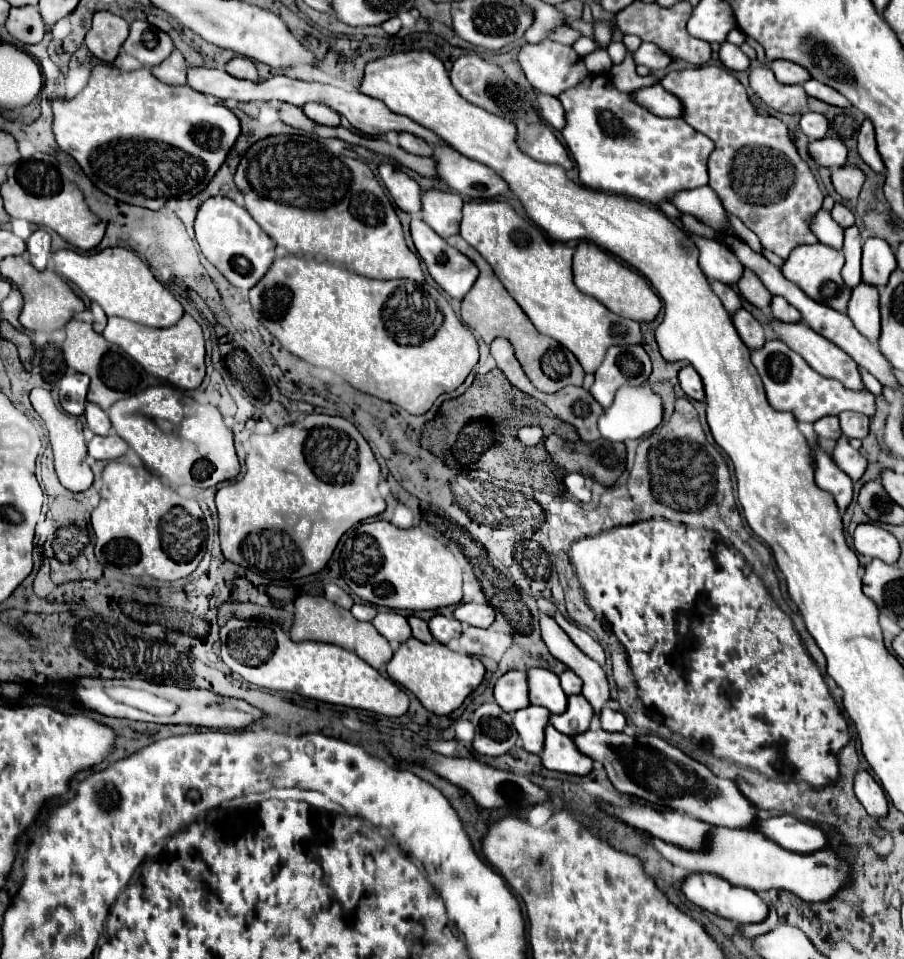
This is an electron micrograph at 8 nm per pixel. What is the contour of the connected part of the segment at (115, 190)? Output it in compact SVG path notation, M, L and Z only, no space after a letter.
M101 63L93 69L89 83L79 95L73 99L53 99L53 133L57 145L69 153L93 185L109 197L125 197L125 185L137 185L137 173L117 173L121 165L117 165L117 157L105 157L105 149L113 149L113 145L121 145L121 141L153 141L153 145L173 145L173 149L181 149L185 157L193 157L193 161L201 165L201 173L197 173L197 177L201 177L201 181L197 181L197 189L203 191L223 165L229 149L239 137L239 131L239 119L225 105L209 103L203 93L197 93L189 85L165 85L153 77L149 67L121 71L109 63Z

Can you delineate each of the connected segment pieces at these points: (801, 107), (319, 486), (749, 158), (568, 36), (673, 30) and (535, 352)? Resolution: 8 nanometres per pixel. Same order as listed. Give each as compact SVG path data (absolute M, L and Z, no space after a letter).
M769 67L751 69L749 83L753 91L775 111L781 113L805 113L807 111L807 93L801 85L779 83Z
M313 413L305 421L293 423L293 425L285 425L285 427L277 429L271 435L251 435L251 451L247 453L245 465L247 465L245 477L241 481L233 483L233 485L221 487L217 491L217 495L215 495L215 505L217 505L217 511L219 511L221 551L223 551L225 559L229 559L229 561L233 561L233 563L237 563L241 567L253 569L255 573L261 573L261 577L267 577L267 579L299 579L299 577L307 577L307 575L319 573L327 565L327 561L331 559L341 535L347 529L351 529L353 525L357 525L357 523L361 523L361 521L365 521L369 517L375 517L375 515L385 511L385 501L379 497L379 491L377 491L379 463L375 461L375 455L373 455L369 443L363 439L363 435L357 431L357 427L351 421L343 419L343 417Z
M723 67L669 71L659 83L681 101L683 119L715 143L709 157L709 187L717 193L723 209L741 219L767 251L783 259L799 245L817 243L809 229L809 217L821 209L823 193L791 143L787 125L777 117L759 115L741 81Z
M571 27L557 29L557 33L551 33L551 35L549 35L549 39L557 41L557 43L563 43L563 45L573 45L579 37L581 37L581 33L575 31L575 29L571 29Z
M633 1L629 7L621 9L615 15L615 27L623 33L623 35L637 35L641 41L649 41L655 43L661 51L665 51L669 57L675 59L683 59L687 63L693 65L703 65L711 59L711 45L707 41L695 39L687 33L685 25L691 17L691 3L689 1L681 1L669 9L657 5L657 3L643 3L643 1Z
M461 235L449 237L447 243L453 245L455 249L459 249L461 253L465 253L479 267L479 279L475 281L473 289L465 295L465 301L461 303L461 317L467 323L467 327L477 331L485 343L491 343L495 337L507 337L513 343L517 359L521 361L527 377L533 381L533 385L537 389L541 389L545 393L555 393L555 391L563 389L565 385L581 385L585 371L579 365L579 361L575 359L575 355L571 351L567 351L561 343L557 343L555 339L551 339L547 335L541 335L533 327L533 323L523 313L523 309L517 305L517 301L507 293L503 283L497 279L491 265L465 239L461 239Z

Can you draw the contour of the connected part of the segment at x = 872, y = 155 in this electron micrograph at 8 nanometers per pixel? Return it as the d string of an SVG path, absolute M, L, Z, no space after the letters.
M869 119L863 121L861 131L859 131L859 155L863 157L863 161L877 173L885 171L885 163L877 151L877 141L875 141L875 129L873 123Z

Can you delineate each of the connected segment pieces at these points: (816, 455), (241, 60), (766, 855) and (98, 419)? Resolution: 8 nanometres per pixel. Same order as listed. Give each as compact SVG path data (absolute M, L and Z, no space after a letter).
M813 445L813 463L815 463L815 481L821 489L829 491L835 497L835 503L839 511L843 513L853 497L853 481L847 473L843 473L837 463L833 461L831 453L827 453L823 447Z
M235 57L235 59L231 59L231 61L227 63L225 71L227 71L229 75L237 77L237 79L259 81L259 77L257 77L257 69L255 69L253 61L251 61L251 59L247 59L247 57Z
M713 827L701 851L689 851L677 845L669 845L645 833L643 837L651 841L655 849L673 865L679 865L691 873L721 875L729 883L755 889L757 893L765 893L769 889L785 889L799 895L803 901L823 901L825 897L833 897L849 881L849 869L845 869L845 861L841 861L831 849L821 849L807 855L793 853L779 847L773 841L767 841L767 837L751 829L743 831L743 829Z
M87 403L85 407L85 417L87 417L87 423L89 423L89 429L95 433L95 435L107 435L109 429L111 429L111 421L107 417L107 413L99 407L99 405L93 405L93 403Z

